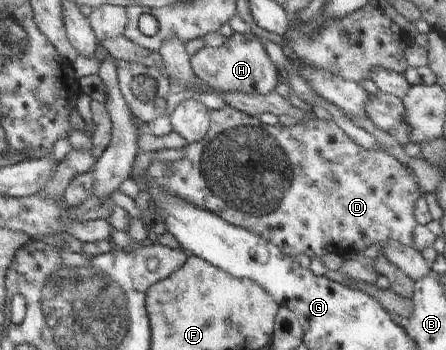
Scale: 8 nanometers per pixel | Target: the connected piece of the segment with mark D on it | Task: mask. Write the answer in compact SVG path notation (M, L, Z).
M229 105L217 110L210 110L208 116L209 128L205 132L205 136L197 142L187 143L187 146L183 147L183 157L173 161L173 164L169 166L169 170L167 170L169 174L160 176L155 180L161 186L161 190L167 190L169 194L173 194L173 198L184 199L185 202L192 203L193 206L211 211L223 222L242 228L270 242L281 250L281 254L287 254L287 256L294 257L296 254L305 254L311 259L326 254L335 254L341 257L345 252L363 251L368 246L385 239L395 240L413 249L413 228L418 225L413 218L413 211L415 200L421 195L418 190L419 186L413 177L413 173L384 150L365 150L361 148L348 136L345 136L343 130L331 119L301 120L301 122L295 122L290 127L281 123L266 125L260 123L257 116L249 116L231 108Z

